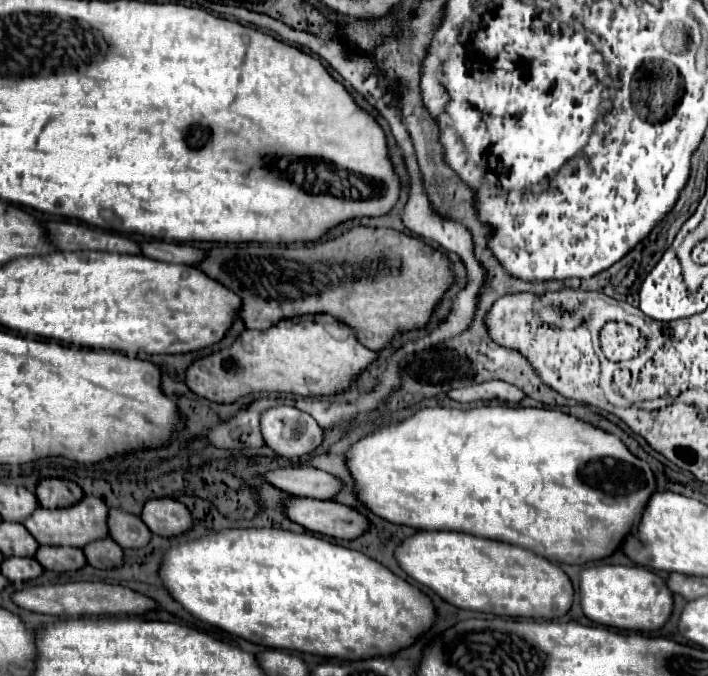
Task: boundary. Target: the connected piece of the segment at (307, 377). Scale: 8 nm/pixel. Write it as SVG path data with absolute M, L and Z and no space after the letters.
M310 315L300 317L300 321L282 319L270 329L252 331L244 329L240 337L226 349L220 349L208 357L200 357L186 369L186 385L196 395L216 401L216 403L232 403L242 395L260 393L260 391L278 391L278 393L296 393L296 395L332 395L342 391L370 361L374 361L376 353L360 345L354 337L354 331L348 325L334 321L330 315Z

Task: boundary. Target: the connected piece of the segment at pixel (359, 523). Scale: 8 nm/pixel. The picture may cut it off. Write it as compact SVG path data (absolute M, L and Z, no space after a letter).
M288 497L282 513L308 531L336 539L356 539L368 529L368 519L336 501Z

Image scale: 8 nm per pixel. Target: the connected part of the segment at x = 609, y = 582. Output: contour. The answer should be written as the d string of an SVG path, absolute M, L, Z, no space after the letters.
M596 565L580 573L580 605L584 615L600 625L628 629L628 631L654 631L660 629L672 611L672 593L662 577L644 567L624 565Z

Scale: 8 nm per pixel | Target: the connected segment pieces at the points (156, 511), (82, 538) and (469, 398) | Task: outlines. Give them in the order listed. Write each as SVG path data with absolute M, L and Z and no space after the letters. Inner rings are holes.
M170 497L148 499L142 507L140 519L148 525L152 533L158 533L162 537L178 535L192 525L188 509Z
M86 495L70 507L60 507L60 509L38 507L30 517L24 519L22 525L34 535L34 539L40 545L74 545L82 549L86 543L108 535L106 533L106 513L108 513L108 507L104 505L104 501L100 501L98 497Z
M484 381L484 383L476 383L470 387L460 387L460 389L450 389L448 397L454 401L462 401L462 403L472 403L472 401L490 401L490 399L500 399L500 401L510 401L510 403L518 403L524 393L504 381Z

